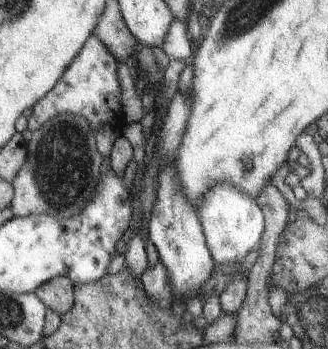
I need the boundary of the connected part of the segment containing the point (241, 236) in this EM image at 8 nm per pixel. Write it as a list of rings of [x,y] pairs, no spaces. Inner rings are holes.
[[[230,183],[212,185],[198,205],[198,215],[214,263],[234,263],[238,257],[248,257],[248,251],[256,249],[264,233],[262,207],[252,195],[238,191],[238,187],[230,187]]]

